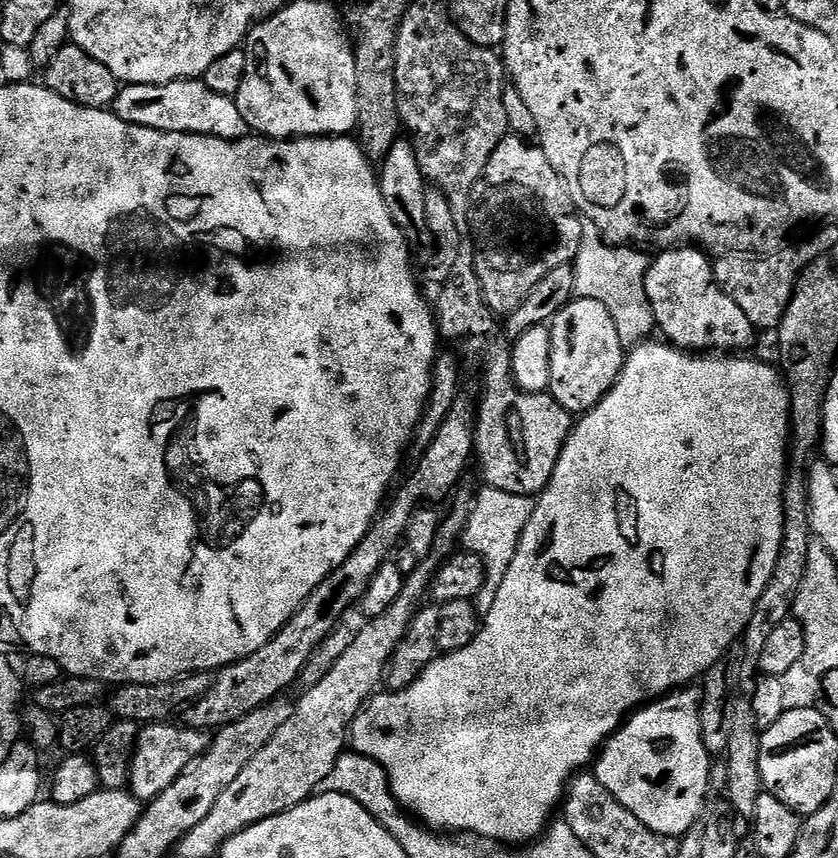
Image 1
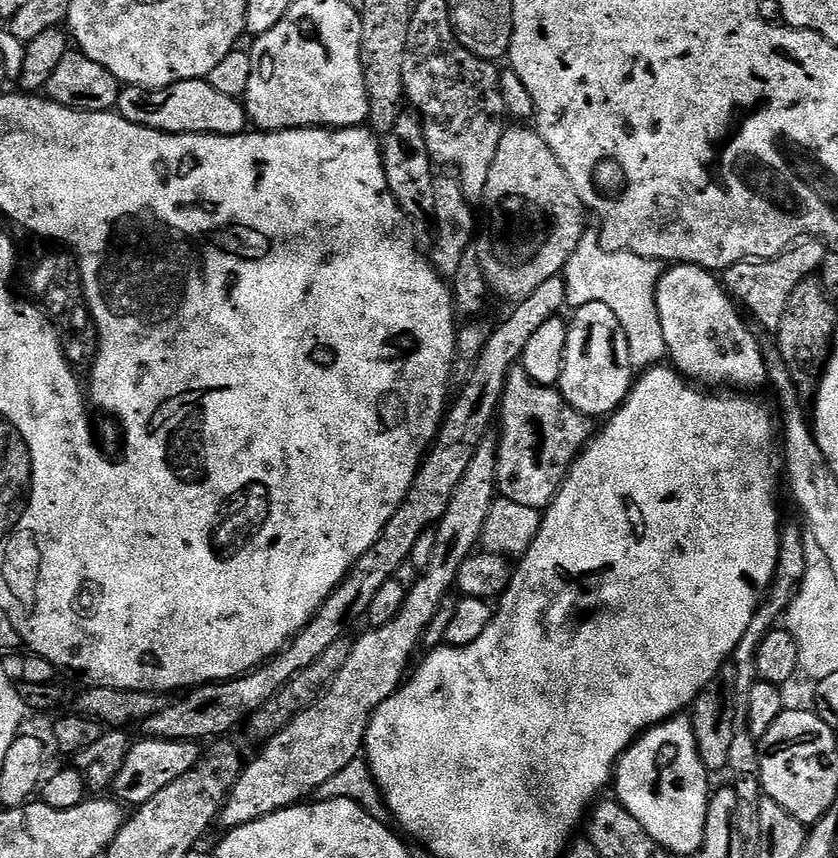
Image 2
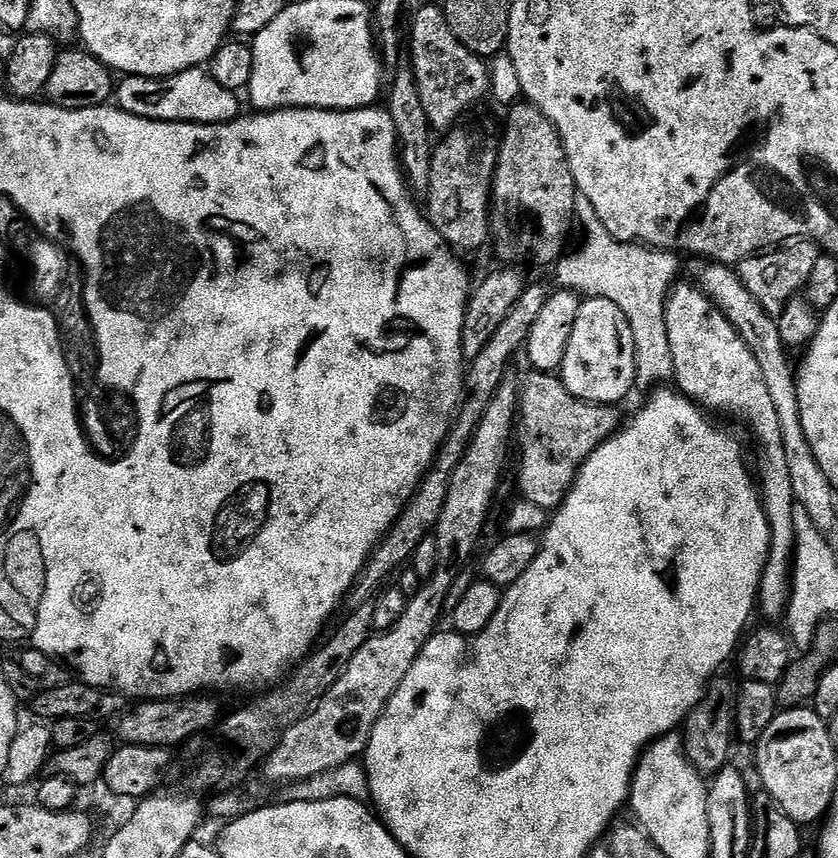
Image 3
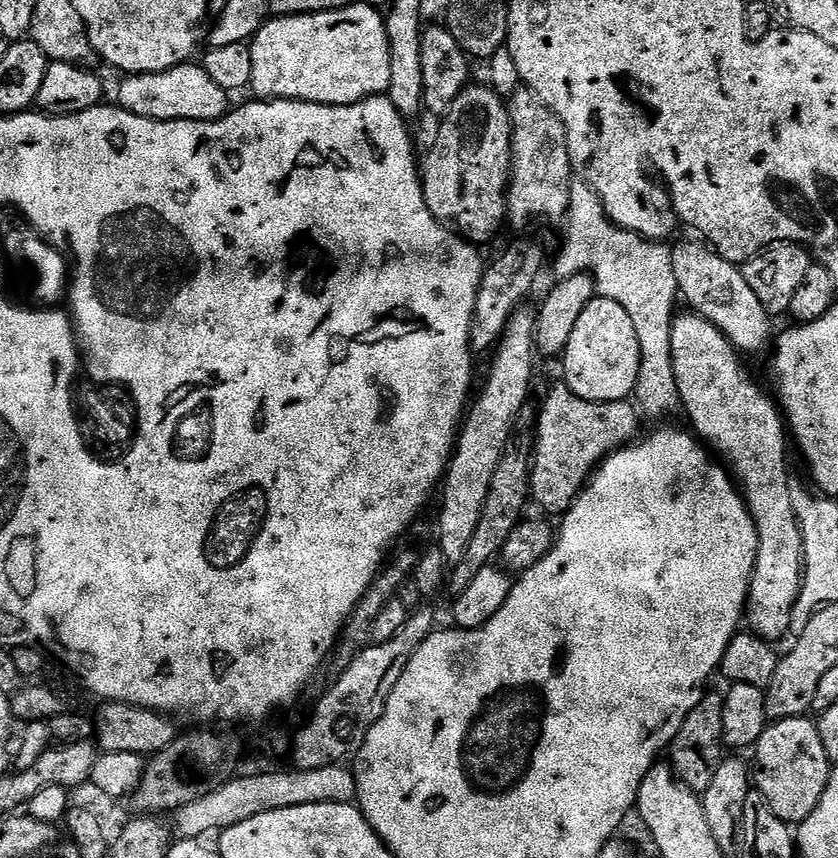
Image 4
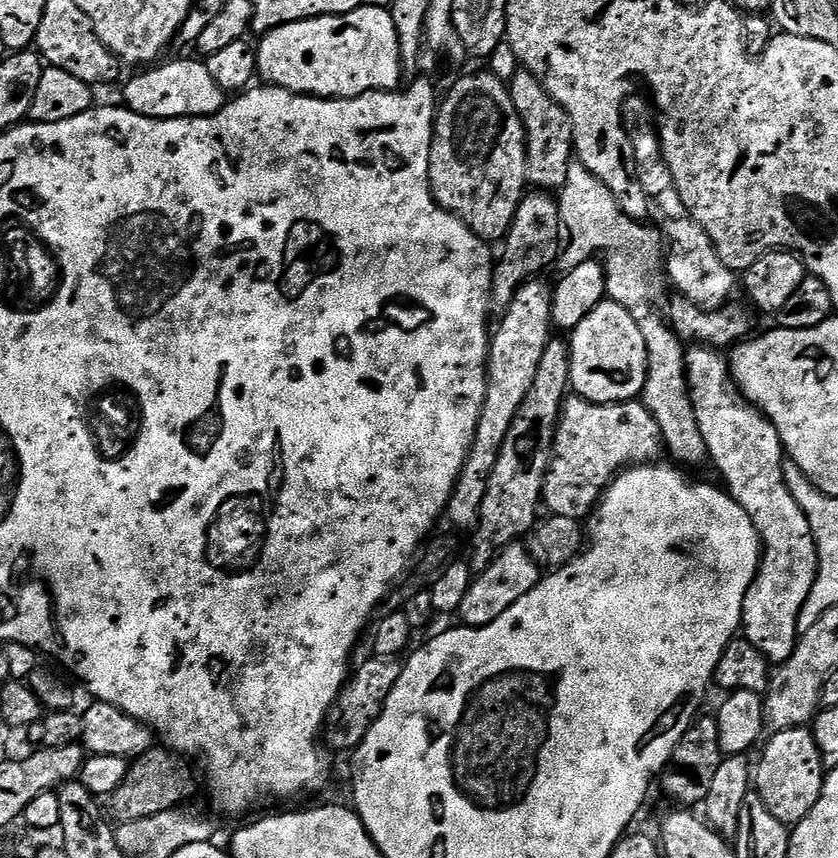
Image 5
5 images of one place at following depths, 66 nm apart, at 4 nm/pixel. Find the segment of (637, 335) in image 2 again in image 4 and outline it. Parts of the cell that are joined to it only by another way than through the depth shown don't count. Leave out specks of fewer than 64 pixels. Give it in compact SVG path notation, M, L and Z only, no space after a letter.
M583 182L572 185L567 224L564 245L556 256L555 279L571 280L574 276L587 274L603 299L618 302L618 306L630 314L640 347L635 403L645 417L653 416L656 420L679 413L680 395L678 382L674 378L674 358L670 346L672 321L678 312L678 291L671 251L667 247L664 249L663 243L644 239L638 233L628 232L613 224L604 212L599 196Z

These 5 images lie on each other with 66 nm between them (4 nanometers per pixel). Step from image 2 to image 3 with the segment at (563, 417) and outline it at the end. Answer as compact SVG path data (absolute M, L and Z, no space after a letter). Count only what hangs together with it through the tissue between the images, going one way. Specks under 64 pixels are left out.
M535 370L529 373L518 384L520 407L514 440L520 443L520 461L516 464L516 484L523 500L545 510L555 510L572 488L580 467L590 454L616 435L622 419L613 405L587 404L574 398L555 375Z

